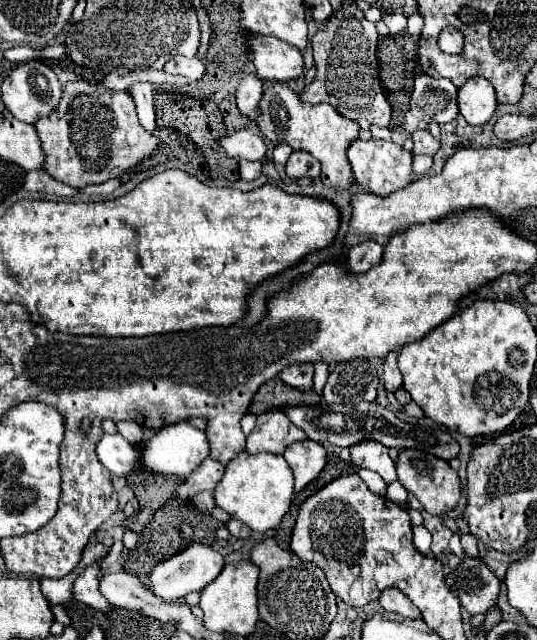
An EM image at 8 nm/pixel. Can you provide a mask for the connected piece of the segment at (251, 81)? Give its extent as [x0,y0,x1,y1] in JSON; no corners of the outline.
[237,75,263,123]

